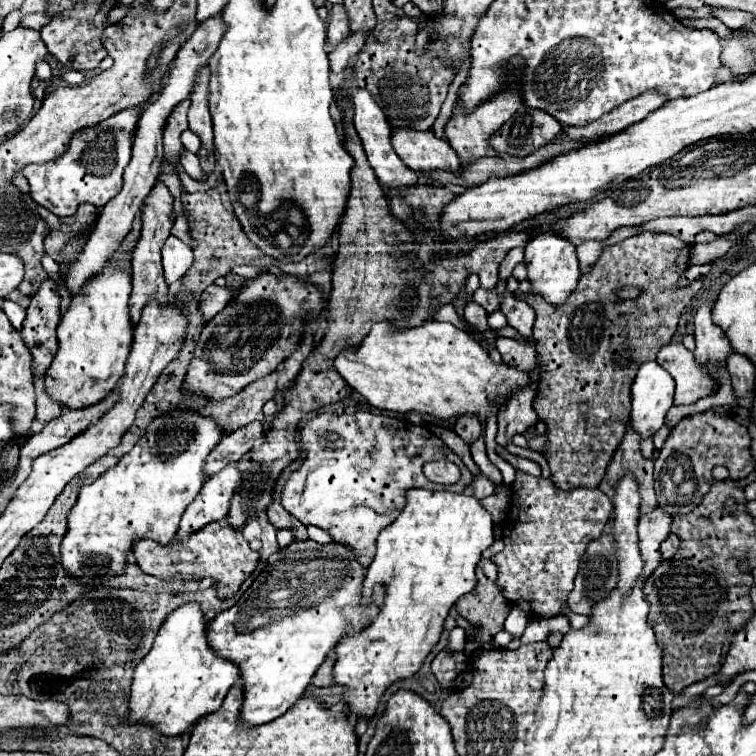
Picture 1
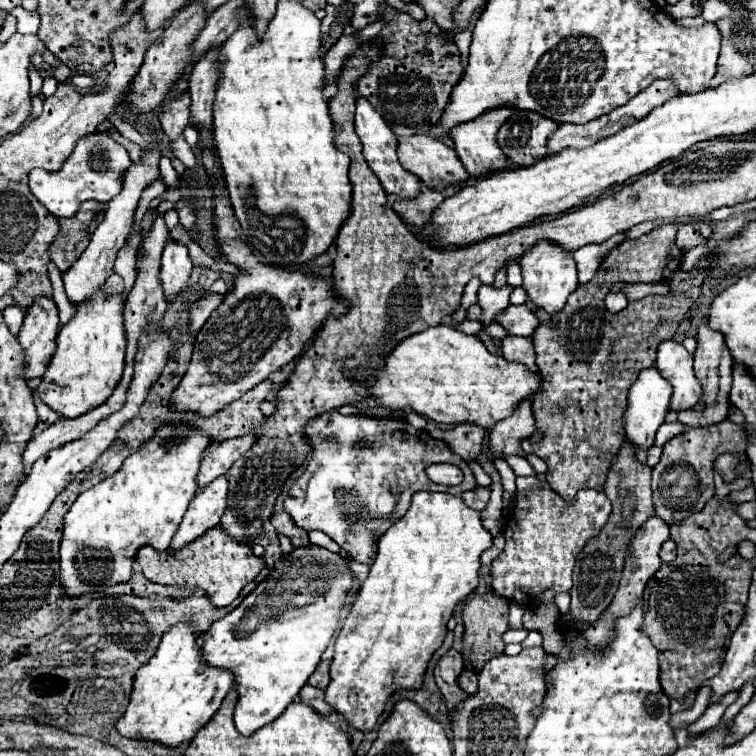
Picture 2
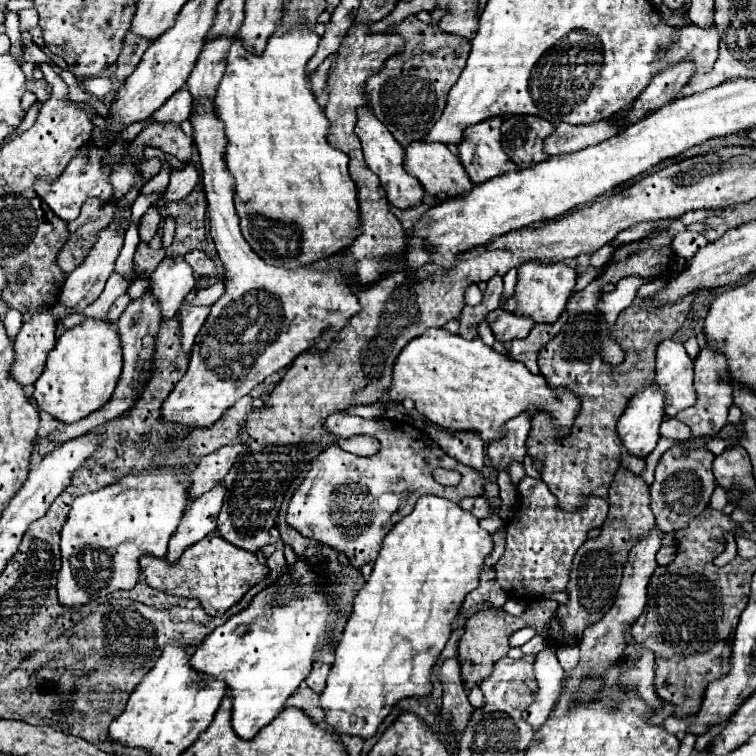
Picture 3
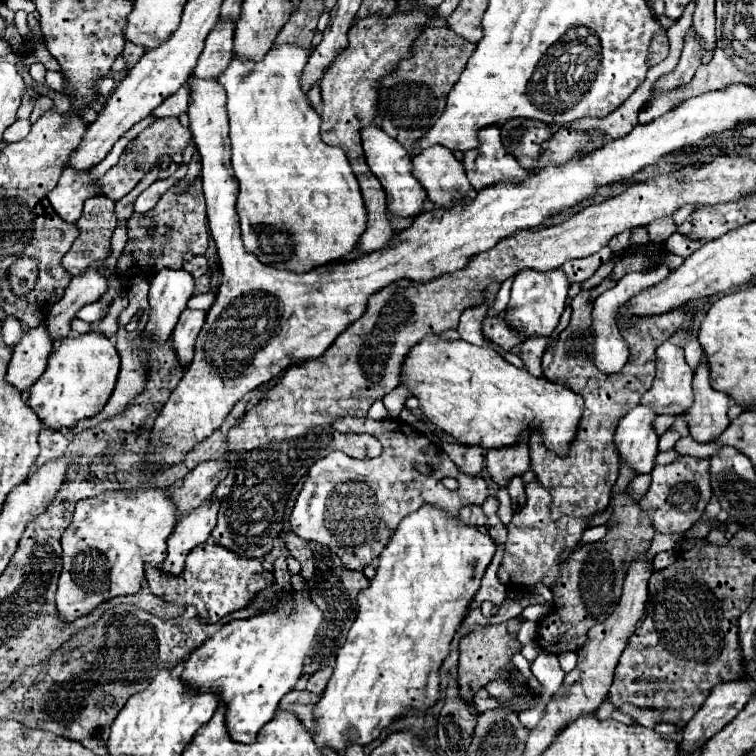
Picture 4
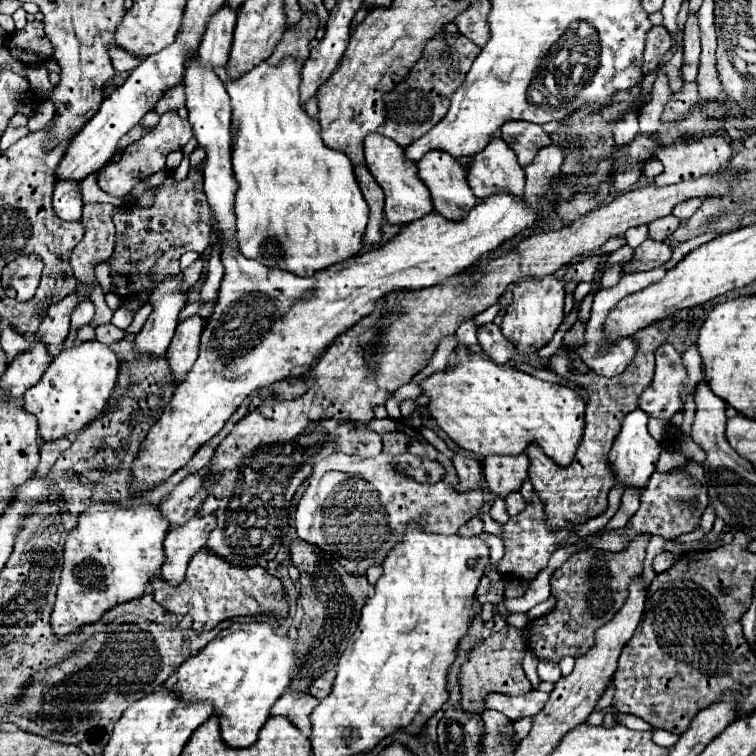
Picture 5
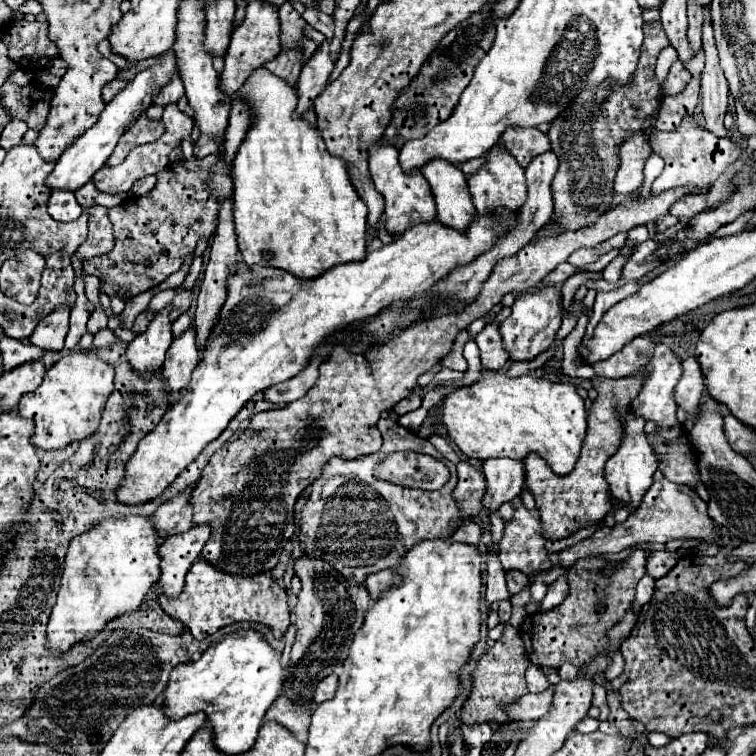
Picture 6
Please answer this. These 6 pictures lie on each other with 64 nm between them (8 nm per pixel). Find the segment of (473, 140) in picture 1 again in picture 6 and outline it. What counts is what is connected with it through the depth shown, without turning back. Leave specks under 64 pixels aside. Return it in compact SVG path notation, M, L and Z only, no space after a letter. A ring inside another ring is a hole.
M498 146L486 154L486 160L488 162L472 178L468 178L468 186L470 186L476 212L490 212L490 208L498 208L498 204L502 204L502 208L514 208L514 212L518 212L522 204L526 202L524 170L514 160L514 156L510 156L506 150Z

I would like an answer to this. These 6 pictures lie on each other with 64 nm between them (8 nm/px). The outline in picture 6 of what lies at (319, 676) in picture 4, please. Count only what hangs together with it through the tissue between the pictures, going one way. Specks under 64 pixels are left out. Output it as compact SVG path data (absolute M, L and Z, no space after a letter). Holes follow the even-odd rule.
M330 674L330 676L326 676L326 678L318 684L316 694L314 694L314 700L316 700L318 704L322 704L322 702L326 702L326 700L332 700L336 690L338 690L338 676L336 676L336 674Z

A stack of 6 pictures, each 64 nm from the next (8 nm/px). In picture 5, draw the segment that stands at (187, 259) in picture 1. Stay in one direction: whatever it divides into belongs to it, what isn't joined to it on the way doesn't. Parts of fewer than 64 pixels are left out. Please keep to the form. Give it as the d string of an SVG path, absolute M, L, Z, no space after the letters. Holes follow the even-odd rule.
M170 276L160 282L150 296L154 312L146 320L140 334L134 338L134 350L148 356L164 356L174 336L180 310L186 306L186 292L176 292L182 284L182 276Z

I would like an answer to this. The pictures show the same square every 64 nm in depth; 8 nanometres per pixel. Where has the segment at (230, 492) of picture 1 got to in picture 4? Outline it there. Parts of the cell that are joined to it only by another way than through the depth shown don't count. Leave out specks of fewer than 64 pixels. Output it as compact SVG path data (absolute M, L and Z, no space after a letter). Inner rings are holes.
M208 498L192 514L176 522L174 532L168 536L168 558L162 564L164 572L174 574L174 576L182 574L186 556L190 554L190 550L194 550L198 544L210 538L210 532L216 526L218 506L220 506L218 502L212 502Z

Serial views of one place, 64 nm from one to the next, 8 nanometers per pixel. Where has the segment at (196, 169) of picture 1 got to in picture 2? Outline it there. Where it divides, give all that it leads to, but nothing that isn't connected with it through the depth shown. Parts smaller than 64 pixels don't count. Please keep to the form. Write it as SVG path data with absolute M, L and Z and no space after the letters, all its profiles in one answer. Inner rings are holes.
M180 136L178 140L174 140L174 142L170 142L170 150L174 152L174 156L176 156L178 160L182 160L182 162L186 164L188 170L194 168L194 164L196 164L196 156L194 156L192 148L188 146L188 142L186 142L182 136Z

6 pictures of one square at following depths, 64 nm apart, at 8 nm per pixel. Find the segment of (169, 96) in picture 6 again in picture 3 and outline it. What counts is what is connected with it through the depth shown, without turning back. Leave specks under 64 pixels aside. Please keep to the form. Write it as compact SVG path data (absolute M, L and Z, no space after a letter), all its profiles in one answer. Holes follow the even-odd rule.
M180 88L176 94L172 94L154 114L152 118L156 122L174 122L174 124L182 124L184 120L190 118L192 112L192 100L190 100L190 92L188 88Z

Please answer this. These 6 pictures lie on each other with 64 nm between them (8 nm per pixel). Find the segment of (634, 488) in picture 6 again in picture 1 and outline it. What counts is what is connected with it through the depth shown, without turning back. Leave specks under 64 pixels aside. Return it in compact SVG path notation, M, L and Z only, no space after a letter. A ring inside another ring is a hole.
M646 362L640 366L632 384L632 410L630 428L642 438L650 438L664 426L664 416L672 406L674 380L658 366L658 362Z

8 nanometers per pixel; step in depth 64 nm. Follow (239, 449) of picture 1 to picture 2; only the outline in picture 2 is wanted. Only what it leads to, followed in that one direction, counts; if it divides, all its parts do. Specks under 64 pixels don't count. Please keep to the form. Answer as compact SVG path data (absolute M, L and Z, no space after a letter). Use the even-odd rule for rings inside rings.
M248 434L242 438L232 438L232 440L224 440L220 444L212 444L206 450L206 456L200 464L200 472L198 472L198 486L200 490L206 488L206 484L210 484L212 480L216 480L218 476L224 476L230 466L252 448L256 436Z

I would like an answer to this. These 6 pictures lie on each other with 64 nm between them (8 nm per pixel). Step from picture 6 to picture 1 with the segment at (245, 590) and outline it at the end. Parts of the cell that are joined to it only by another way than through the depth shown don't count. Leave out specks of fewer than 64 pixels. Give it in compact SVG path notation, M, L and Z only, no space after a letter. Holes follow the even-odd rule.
M212 522L202 530L190 534L190 538L178 542L170 542L168 546L160 546L154 540L138 540L132 550L136 564L142 572L162 578L162 580L204 580L212 578L212 584L218 592L220 600L232 598L242 582L256 570L258 566L258 552L254 552L248 542L244 540L242 532L234 530L230 524L220 526Z

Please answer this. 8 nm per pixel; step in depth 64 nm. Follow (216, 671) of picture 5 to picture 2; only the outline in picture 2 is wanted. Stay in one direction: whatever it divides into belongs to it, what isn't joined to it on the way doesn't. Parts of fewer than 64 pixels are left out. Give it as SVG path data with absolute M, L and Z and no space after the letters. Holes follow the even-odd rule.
M320 546L294 548L290 556L276 560L272 576L268 576L268 580L260 582L258 588L246 596L236 610L214 622L202 636L202 660L212 668L232 672L236 678L238 702L234 710L234 724L240 734L250 736L254 730L270 724L298 696L300 688L318 666L322 652L328 648L332 636L338 632L340 622L346 616L344 600L350 586L352 572L348 558L332 554Z

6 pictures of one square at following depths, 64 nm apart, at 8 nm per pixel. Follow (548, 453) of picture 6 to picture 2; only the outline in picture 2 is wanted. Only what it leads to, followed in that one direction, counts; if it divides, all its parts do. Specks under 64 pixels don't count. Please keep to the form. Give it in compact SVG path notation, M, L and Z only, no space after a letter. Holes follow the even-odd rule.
M432 326L420 334L414 334L400 342L394 352L386 358L386 368L382 368L378 378L368 378L366 388L372 392L376 402L390 410L412 408L414 412L438 422L438 424L476 424L490 432L496 422L508 418L516 404L542 392L542 376L530 372L520 362L504 360L498 354L490 354L478 336L468 336L452 326Z

